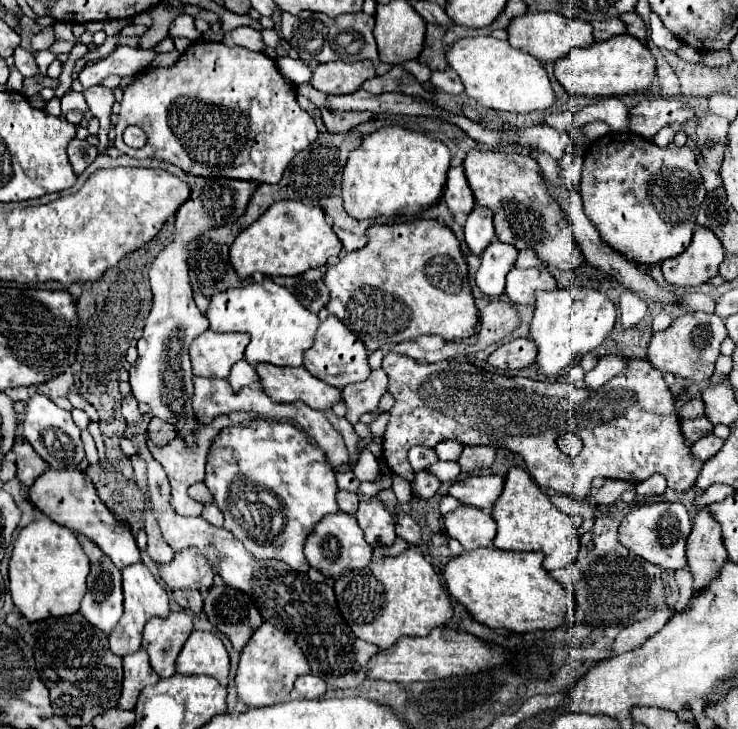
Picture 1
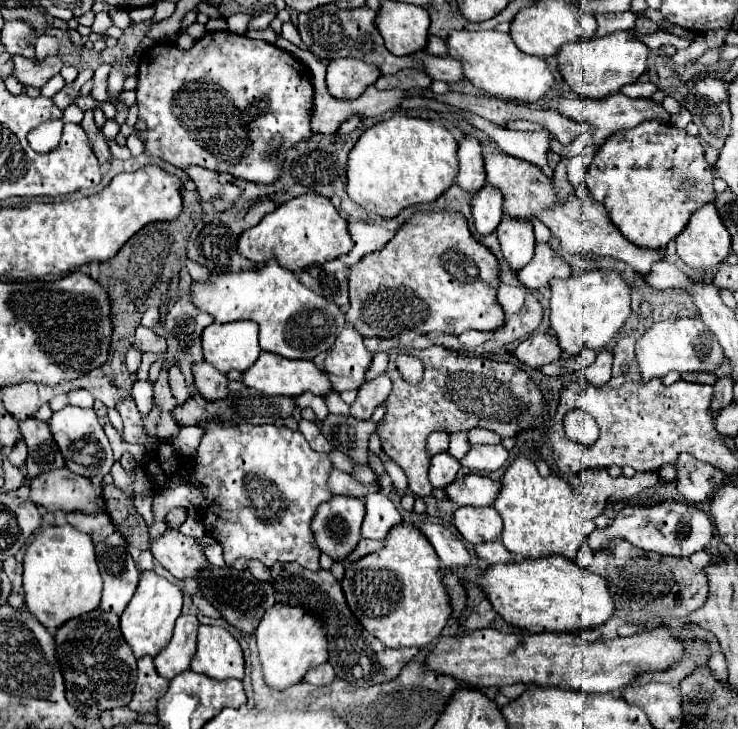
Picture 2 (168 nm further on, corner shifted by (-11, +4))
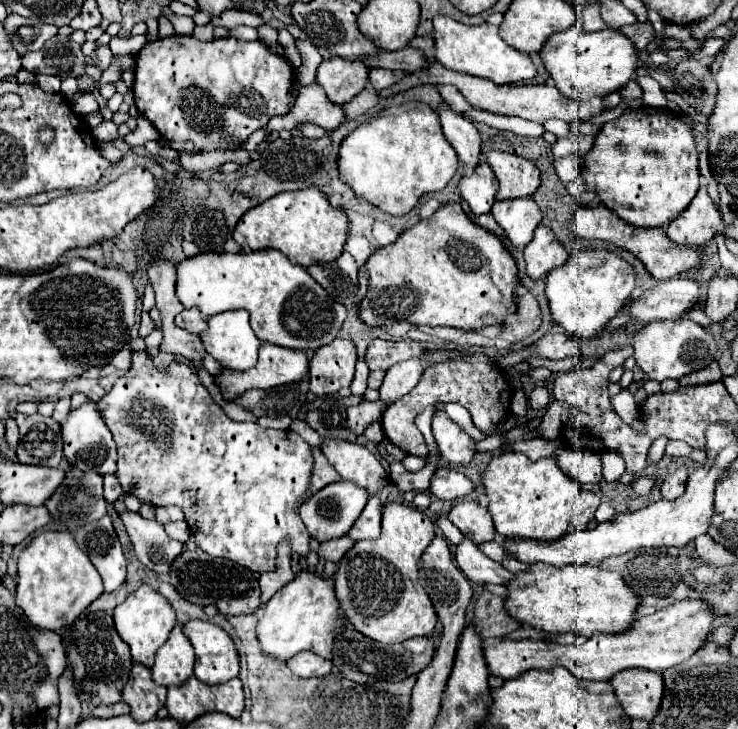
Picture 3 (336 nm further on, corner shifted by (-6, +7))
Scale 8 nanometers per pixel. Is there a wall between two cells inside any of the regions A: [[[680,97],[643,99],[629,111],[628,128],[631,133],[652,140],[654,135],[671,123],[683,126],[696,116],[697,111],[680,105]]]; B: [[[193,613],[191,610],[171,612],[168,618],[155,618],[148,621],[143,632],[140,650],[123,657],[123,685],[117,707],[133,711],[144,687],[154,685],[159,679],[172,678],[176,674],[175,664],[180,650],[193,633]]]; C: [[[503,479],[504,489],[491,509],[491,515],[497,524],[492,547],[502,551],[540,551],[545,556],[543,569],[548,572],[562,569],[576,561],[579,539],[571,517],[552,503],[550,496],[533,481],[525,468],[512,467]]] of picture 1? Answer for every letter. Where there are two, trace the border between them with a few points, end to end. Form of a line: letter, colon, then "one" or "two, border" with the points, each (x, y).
A: one
B: two, border (141, 648), (147, 655), (151, 669), (161, 677)
C: one

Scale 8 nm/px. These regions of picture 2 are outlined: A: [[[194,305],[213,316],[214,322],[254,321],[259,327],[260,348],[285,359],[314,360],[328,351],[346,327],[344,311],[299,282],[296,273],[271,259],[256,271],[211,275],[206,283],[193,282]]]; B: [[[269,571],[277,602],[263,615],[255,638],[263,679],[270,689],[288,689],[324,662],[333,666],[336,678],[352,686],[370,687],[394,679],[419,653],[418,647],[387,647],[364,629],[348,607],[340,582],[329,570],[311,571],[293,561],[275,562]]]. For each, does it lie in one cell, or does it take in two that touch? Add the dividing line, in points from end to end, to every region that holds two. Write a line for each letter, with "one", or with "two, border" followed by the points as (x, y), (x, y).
A: one
B: two, border (277, 602), (291, 606), (300, 606), (322, 625), (325, 631), (328, 661)

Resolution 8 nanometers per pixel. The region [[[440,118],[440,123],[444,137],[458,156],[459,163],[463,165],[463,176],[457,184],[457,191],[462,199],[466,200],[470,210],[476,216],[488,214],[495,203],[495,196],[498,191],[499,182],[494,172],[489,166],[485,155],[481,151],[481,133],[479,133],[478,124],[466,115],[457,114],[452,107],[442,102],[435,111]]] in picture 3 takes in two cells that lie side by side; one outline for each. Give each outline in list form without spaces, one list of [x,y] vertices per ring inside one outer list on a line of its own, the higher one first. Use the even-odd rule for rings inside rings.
[[[442,102],[435,112],[440,118],[444,137],[454,148],[459,163],[463,165],[463,173],[471,172],[482,155],[478,124],[468,116],[454,112],[446,102]]]
[[[482,154],[476,168],[469,173],[463,173],[457,184],[457,191],[466,200],[472,213],[480,216],[491,212],[498,187],[499,182]]]

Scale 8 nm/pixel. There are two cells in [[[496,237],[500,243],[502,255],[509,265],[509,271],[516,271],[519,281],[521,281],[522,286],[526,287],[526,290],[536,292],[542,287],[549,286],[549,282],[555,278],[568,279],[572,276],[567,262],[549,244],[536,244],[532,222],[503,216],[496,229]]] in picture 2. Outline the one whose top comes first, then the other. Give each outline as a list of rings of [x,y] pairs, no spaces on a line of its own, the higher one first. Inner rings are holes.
[[[503,216],[496,237],[509,271],[520,271],[533,259],[536,239],[532,222]]]
[[[536,244],[533,259],[516,273],[522,286],[530,292],[549,286],[555,278],[568,279],[572,276],[567,262],[549,244]]]

